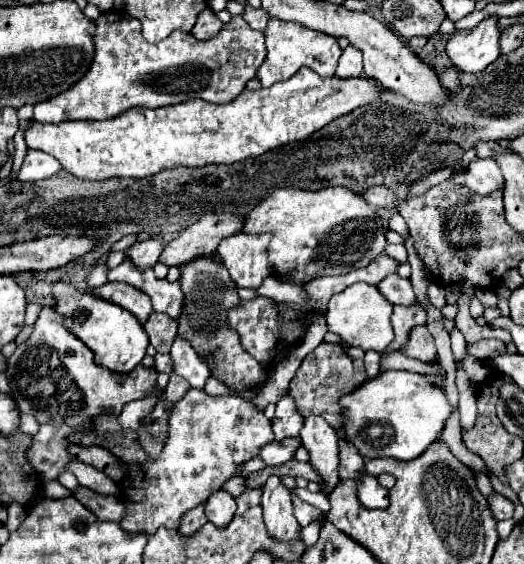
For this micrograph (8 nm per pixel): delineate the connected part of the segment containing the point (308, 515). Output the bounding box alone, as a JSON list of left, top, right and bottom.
[293,497,323,527]

